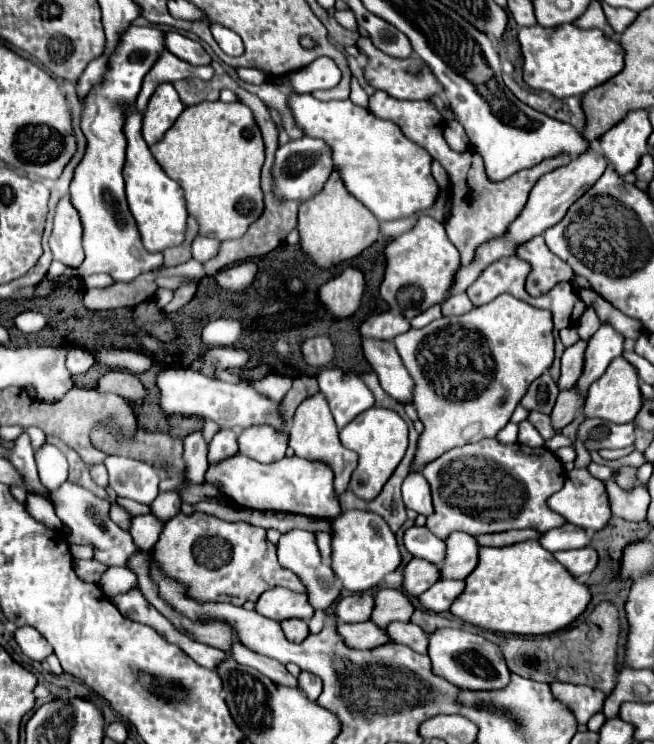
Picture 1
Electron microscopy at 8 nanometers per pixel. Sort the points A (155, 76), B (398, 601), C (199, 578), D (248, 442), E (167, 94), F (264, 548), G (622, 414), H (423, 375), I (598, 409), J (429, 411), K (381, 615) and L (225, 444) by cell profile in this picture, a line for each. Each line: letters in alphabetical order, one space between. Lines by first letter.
A
B K
C F
D
E
G I
H J
L

